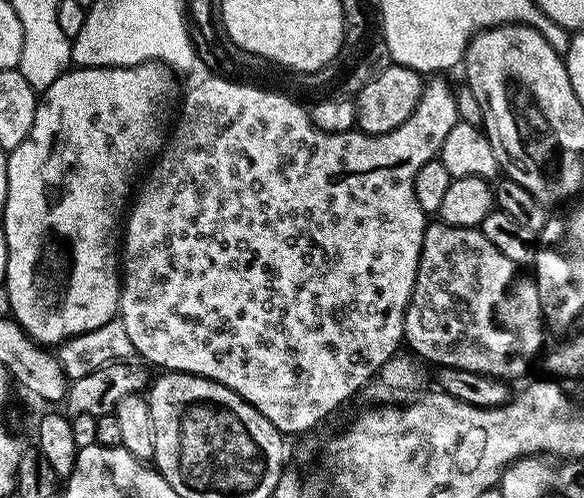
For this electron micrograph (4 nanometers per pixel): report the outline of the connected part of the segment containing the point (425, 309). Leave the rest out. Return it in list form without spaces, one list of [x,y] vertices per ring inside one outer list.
[[[442,222],[428,223],[421,242],[417,278],[403,323],[406,347],[411,347],[410,351],[420,361],[428,360],[432,366],[455,367],[514,382],[530,370],[535,359],[535,363],[540,359],[544,351],[543,328],[541,298],[534,279],[524,274],[518,264],[509,262],[483,232],[478,228],[454,228]]]

